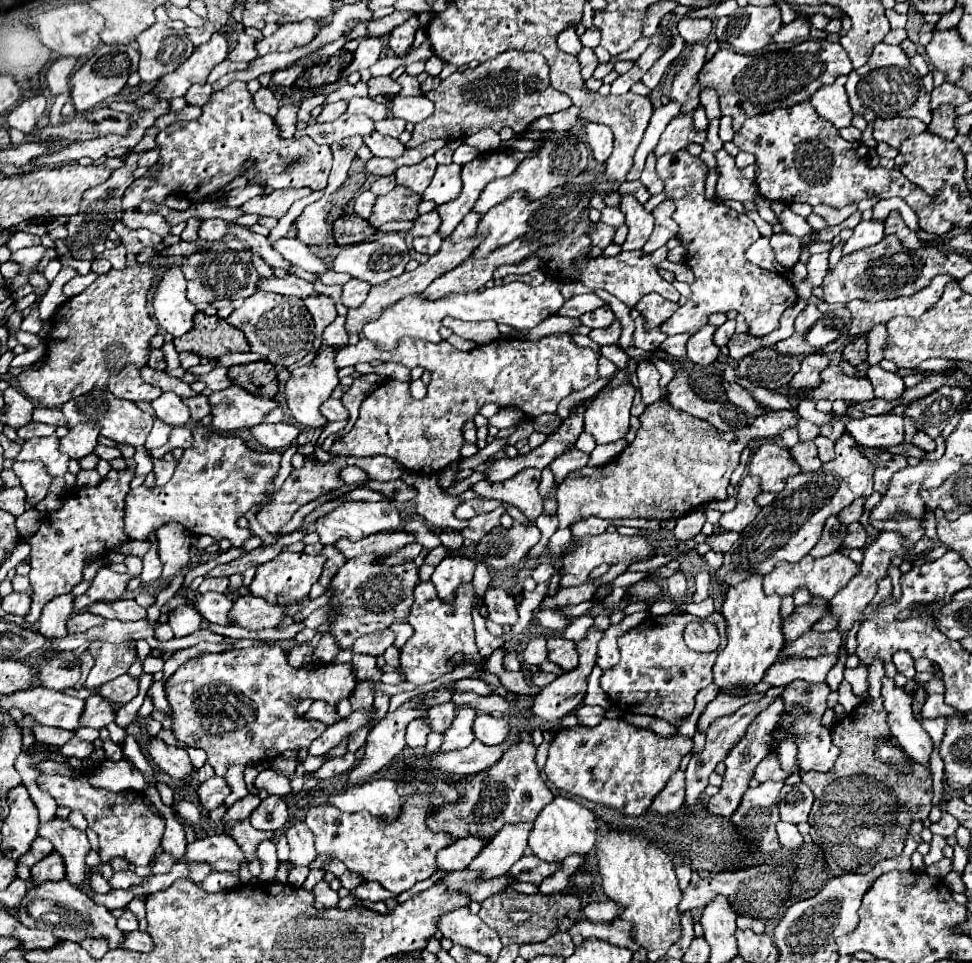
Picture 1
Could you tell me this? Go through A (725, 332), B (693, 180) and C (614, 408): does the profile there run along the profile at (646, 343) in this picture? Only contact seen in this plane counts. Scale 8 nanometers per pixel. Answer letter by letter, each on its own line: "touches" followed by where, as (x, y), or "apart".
A: apart
B: touches (662, 331)
C: apart

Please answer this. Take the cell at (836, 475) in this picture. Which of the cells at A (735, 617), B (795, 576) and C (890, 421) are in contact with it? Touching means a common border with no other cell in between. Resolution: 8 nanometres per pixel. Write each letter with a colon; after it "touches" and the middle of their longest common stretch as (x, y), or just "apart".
A: touches (744, 580)
B: touches (785, 561)
C: touches (852, 436)

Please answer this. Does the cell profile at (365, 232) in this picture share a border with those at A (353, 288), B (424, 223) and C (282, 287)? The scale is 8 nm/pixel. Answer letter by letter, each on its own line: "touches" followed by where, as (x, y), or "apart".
A: apart
B: apart
C: apart

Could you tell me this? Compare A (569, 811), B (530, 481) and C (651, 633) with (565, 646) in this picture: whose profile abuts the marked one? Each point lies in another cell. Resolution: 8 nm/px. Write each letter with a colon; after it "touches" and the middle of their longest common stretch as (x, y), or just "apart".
A: apart
B: apart
C: apart

